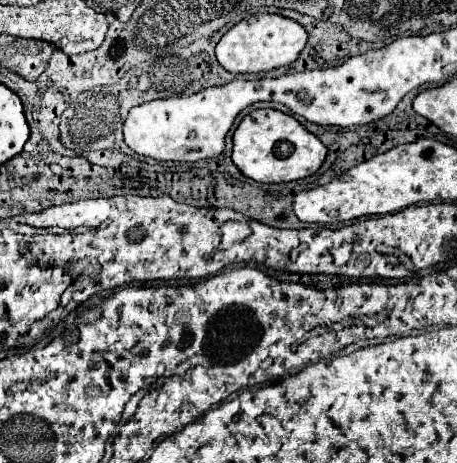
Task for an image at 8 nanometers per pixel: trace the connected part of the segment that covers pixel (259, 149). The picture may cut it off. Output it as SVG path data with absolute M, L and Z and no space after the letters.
M279 110L249 112L233 134L233 162L249 178L257 182L277 184L293 182L315 174L327 156L325 144L305 130L293 116Z

